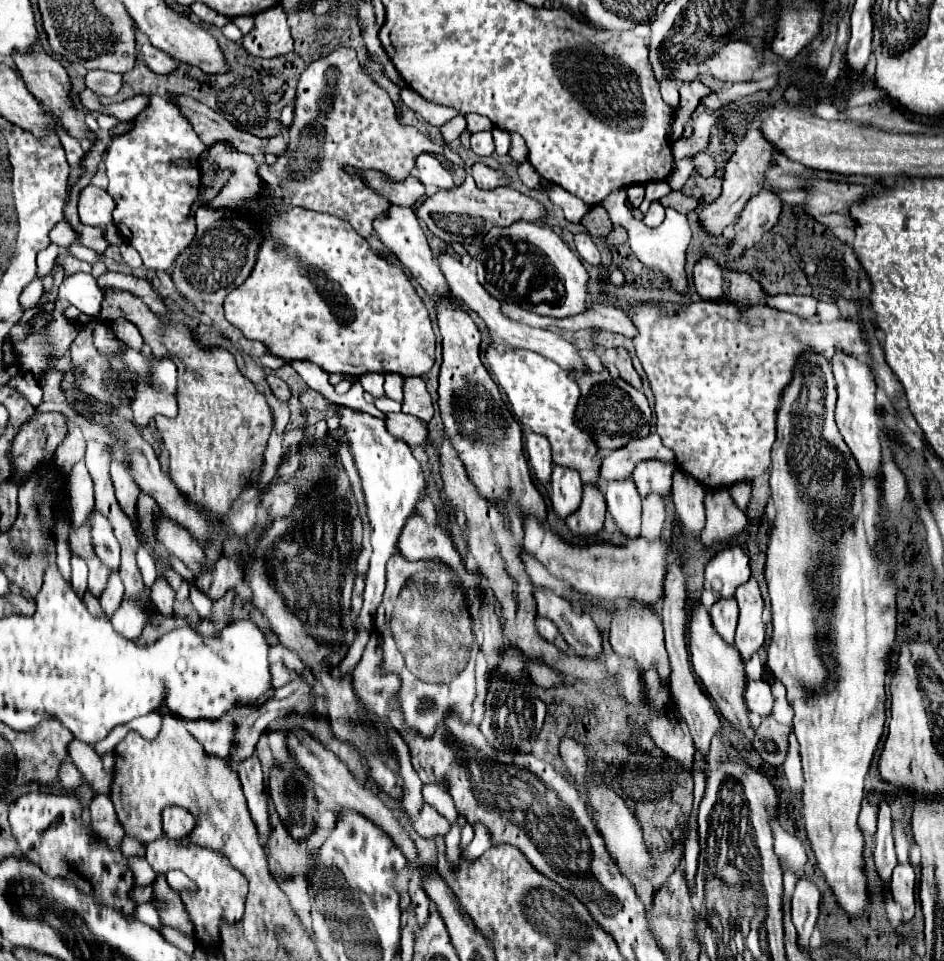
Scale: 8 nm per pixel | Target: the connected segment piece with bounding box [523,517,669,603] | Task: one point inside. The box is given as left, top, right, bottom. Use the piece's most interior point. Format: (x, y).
(637, 570)

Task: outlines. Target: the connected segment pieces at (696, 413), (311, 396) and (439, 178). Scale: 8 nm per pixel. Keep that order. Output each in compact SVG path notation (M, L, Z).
M601 293L599 301L615 305L631 313L639 335L633 339L637 357L643 363L649 385L655 395L657 433L663 445L673 449L677 467L693 475L709 489L729 487L737 481L753 481L771 465L771 447L775 441L775 411L779 393L791 381L793 365L803 351L815 351L833 357L833 351L843 349L855 357L869 353L865 329L859 319L839 319L833 323L813 323L791 313L781 313L765 305L755 305L747 313L737 313L729 303L695 301L683 305L681 313L667 317L649 303L623 301L611 293Z
M303 389L303 391L299 391L297 395L299 395L305 411L311 411L311 409L325 411L325 409L331 407L331 403L329 403L321 393L317 393L317 391L313 391L313 389Z
M431 153L419 155L417 169L419 169L419 181L423 185L431 185L431 187L437 187L437 189L451 189L451 187L455 187L453 177L449 175L449 171Z

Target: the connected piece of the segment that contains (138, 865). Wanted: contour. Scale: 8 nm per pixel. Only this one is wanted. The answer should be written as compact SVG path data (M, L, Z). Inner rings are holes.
M128 857L129 865L134 873L135 883L139 886L146 886L152 884L158 874L153 871L151 866L147 863L145 858Z

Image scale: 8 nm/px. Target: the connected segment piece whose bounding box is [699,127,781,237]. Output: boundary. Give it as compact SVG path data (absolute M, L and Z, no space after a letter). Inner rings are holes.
M753 127L753 129L749 129L749 131L745 133L743 141L737 145L733 157L729 159L729 163L727 163L727 167L725 167L723 193L721 193L721 197L719 197L717 201L713 201L711 205L707 205L707 207L699 213L701 223L705 225L705 229L707 229L711 235L715 235L715 237L721 235L723 229L739 217L739 213L743 211L745 203L747 203L753 195L759 193L759 189L761 189L761 179L765 177L765 171L767 171L771 165L775 165L775 155L777 155L777 153L781 153L781 151L775 149L775 145L763 137L763 133L759 131L759 127Z

